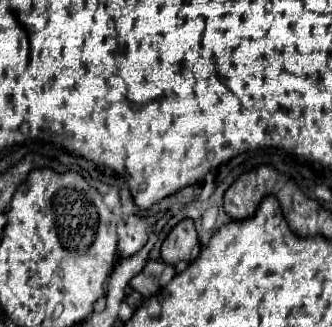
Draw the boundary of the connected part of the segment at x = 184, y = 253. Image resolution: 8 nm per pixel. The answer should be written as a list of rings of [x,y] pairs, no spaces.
[[[190,219],[180,221],[162,243],[162,261],[176,267],[180,261],[190,261],[192,249],[198,245],[198,233]]]

